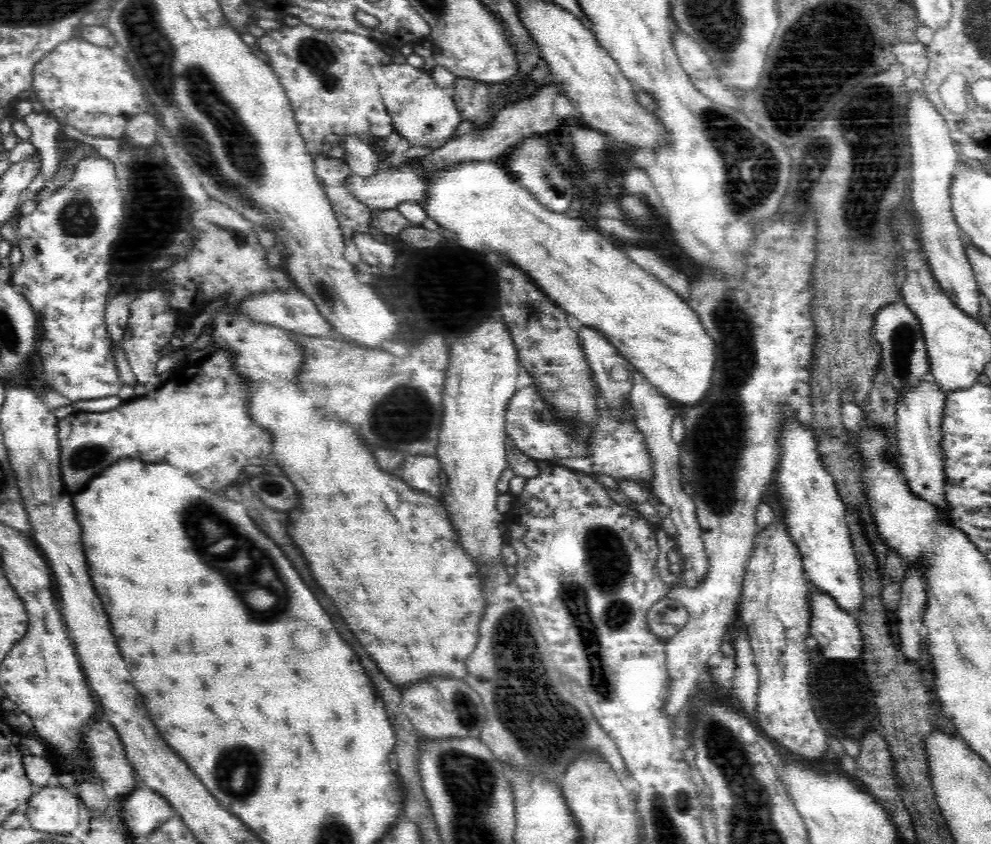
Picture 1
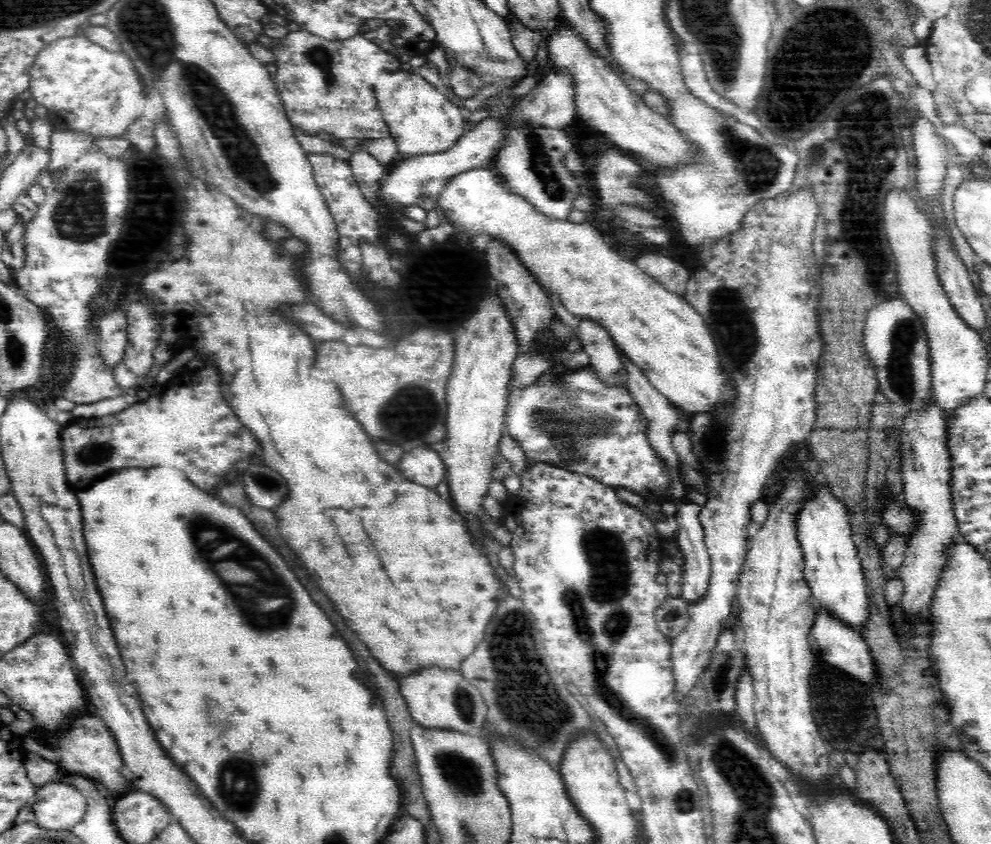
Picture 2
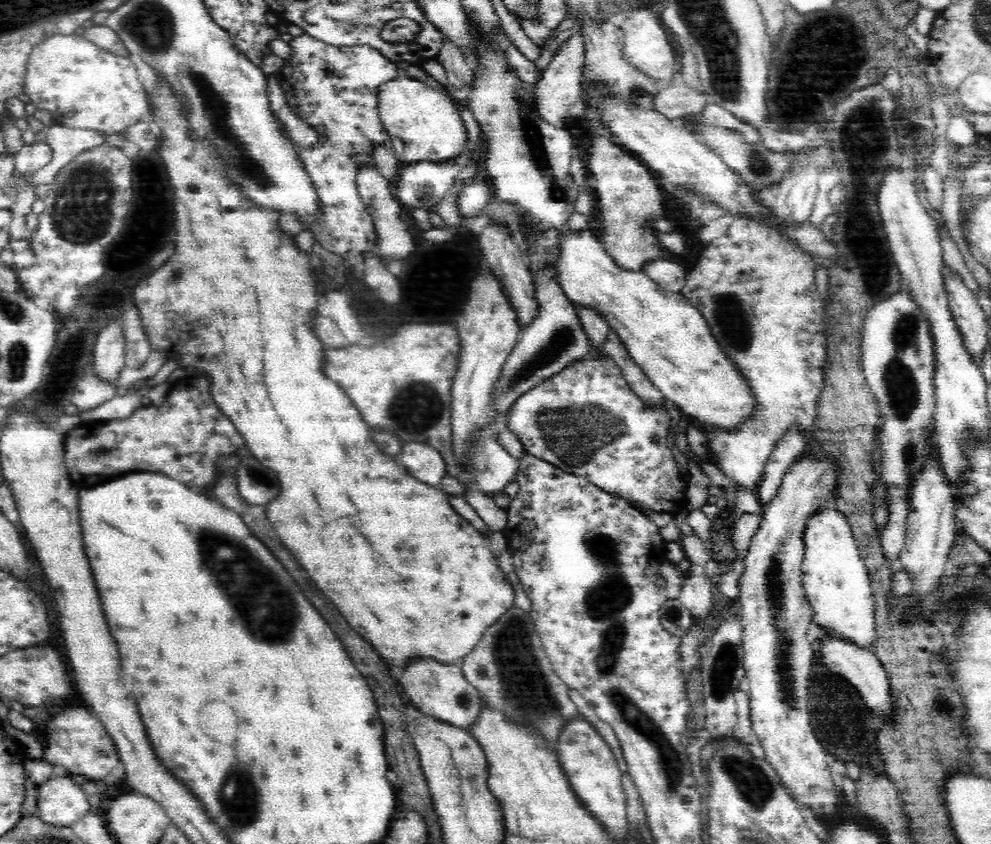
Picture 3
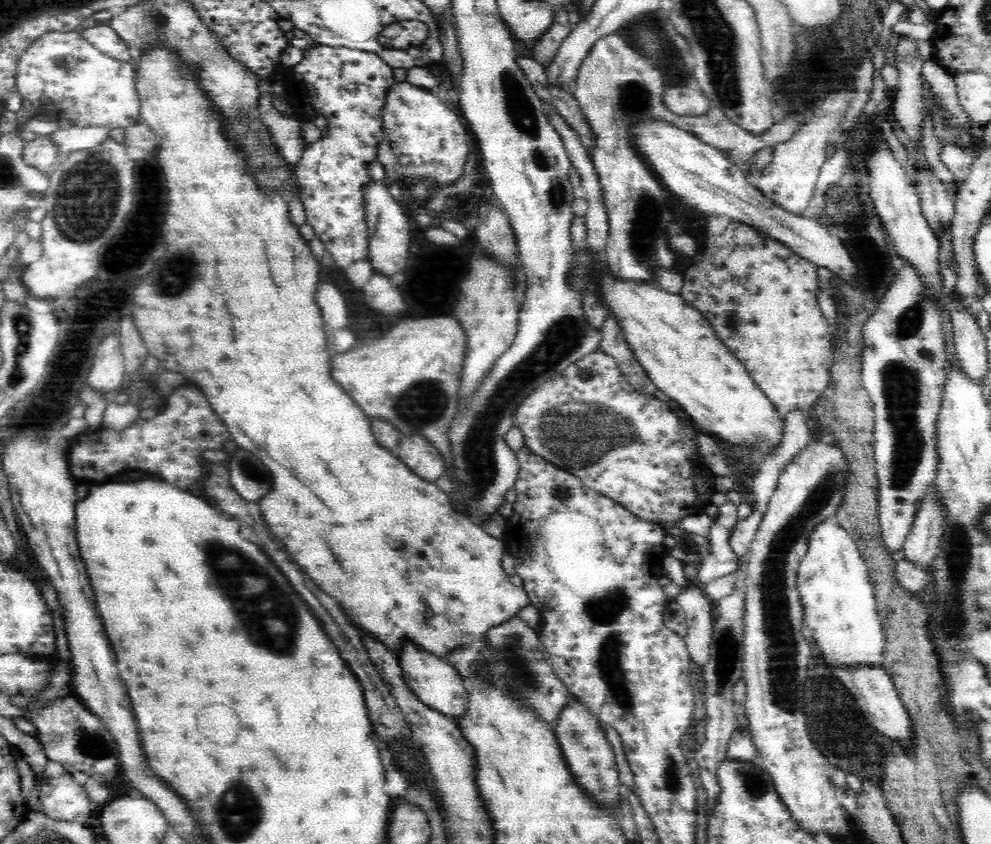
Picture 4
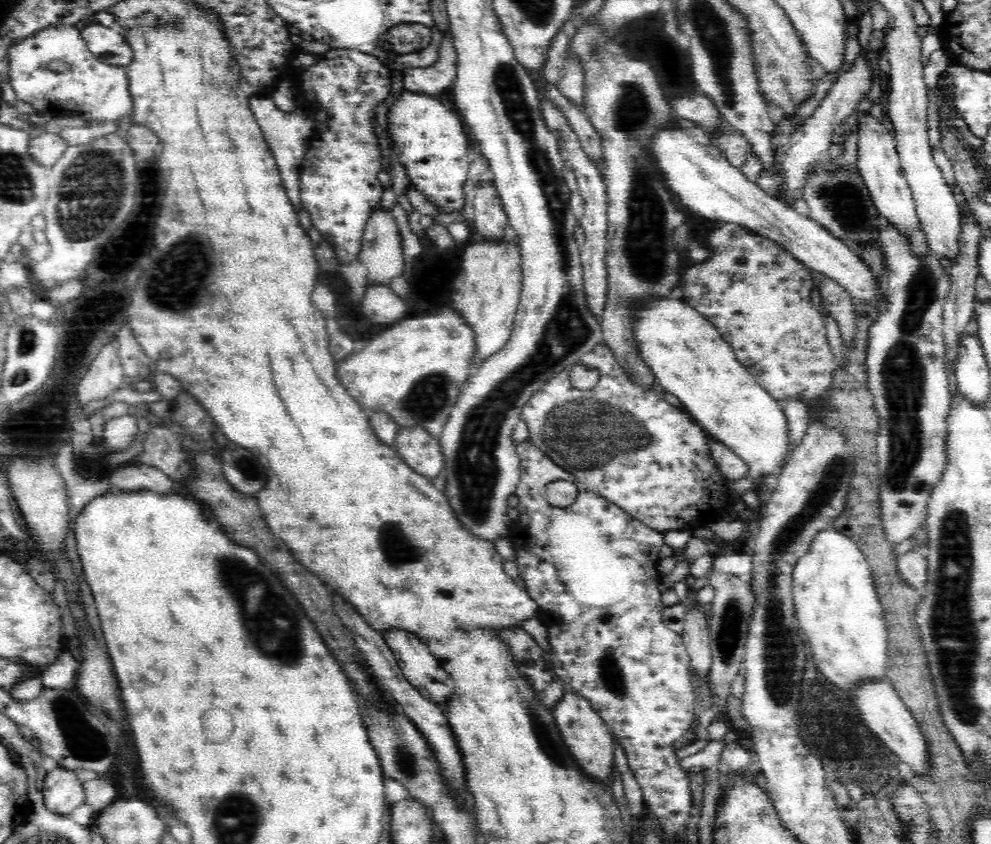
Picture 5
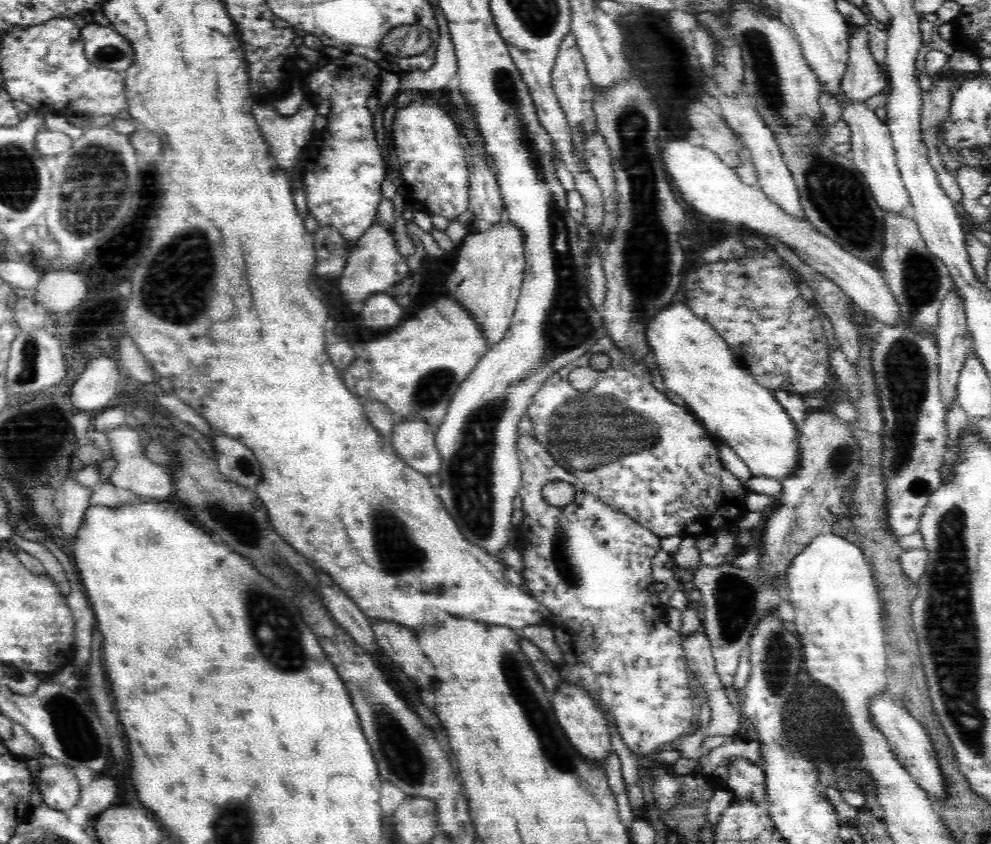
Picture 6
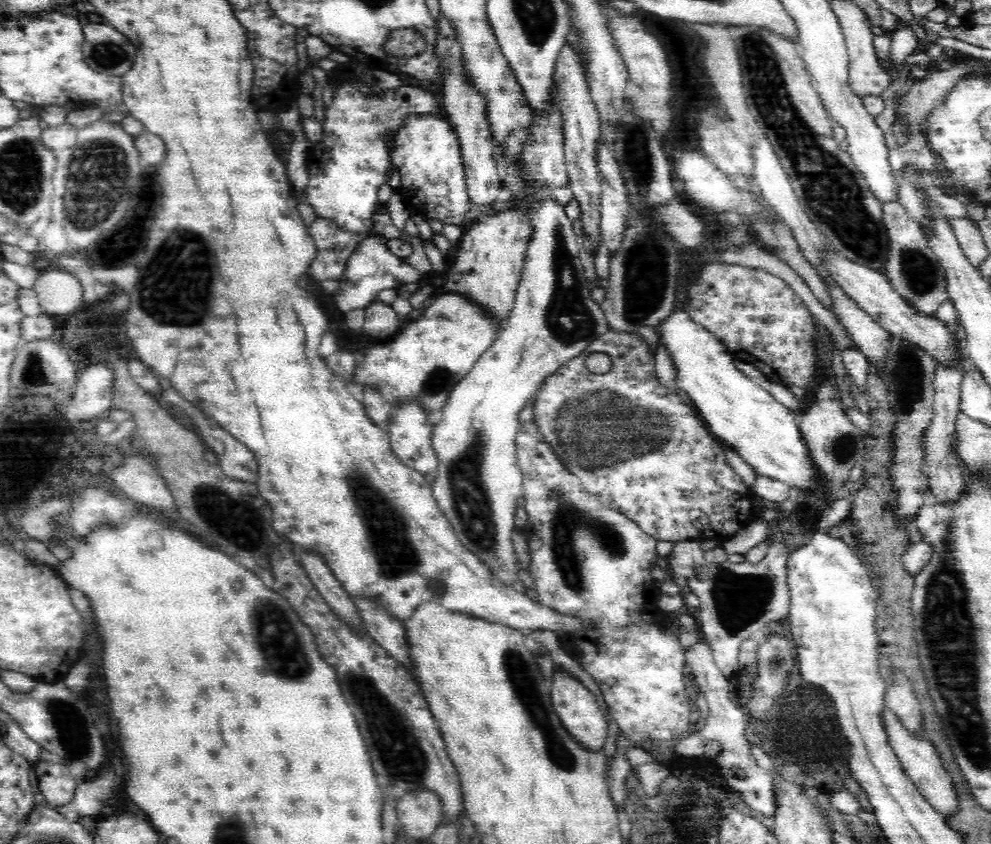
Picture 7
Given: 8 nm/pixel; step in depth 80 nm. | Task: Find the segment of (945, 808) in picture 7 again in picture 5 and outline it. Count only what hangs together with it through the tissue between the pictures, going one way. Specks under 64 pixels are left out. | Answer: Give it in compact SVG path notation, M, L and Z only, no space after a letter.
M888 677L878 682L862 684L858 692L858 705L860 714L863 714L864 724L872 730L873 734L877 734L900 761L906 762L915 776L932 780L932 758L931 751L927 750L926 738L923 731L919 729L919 722L904 705L898 690L892 686Z

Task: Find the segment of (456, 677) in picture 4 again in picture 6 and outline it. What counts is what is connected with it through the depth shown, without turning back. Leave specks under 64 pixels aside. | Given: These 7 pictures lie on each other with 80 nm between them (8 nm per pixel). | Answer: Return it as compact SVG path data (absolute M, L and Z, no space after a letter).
M372 619L371 624L376 641L386 657L398 663L402 672L408 674L416 686L422 690L430 689L432 666L428 666L428 658L420 654L416 636L408 628L383 619Z

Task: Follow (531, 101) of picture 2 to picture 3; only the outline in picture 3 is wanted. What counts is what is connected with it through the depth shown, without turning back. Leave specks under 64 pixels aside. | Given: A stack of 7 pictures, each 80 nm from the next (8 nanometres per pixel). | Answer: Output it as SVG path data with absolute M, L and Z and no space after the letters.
M580 34L570 37L554 55L549 66L542 71L539 81L530 86L538 103L538 113L546 122L552 123L558 129L568 127L570 114L577 109L580 100L580 78L584 68L584 41Z

